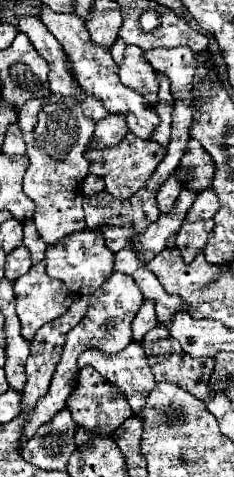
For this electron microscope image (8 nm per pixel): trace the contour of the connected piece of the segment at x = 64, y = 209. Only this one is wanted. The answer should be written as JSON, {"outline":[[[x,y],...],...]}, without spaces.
{"outline":[[[51,93],[41,99],[27,101],[19,111],[17,125],[23,133],[27,155],[31,161],[23,179],[23,191],[37,205],[33,221],[41,239],[47,245],[53,245],[61,237],[67,237],[77,229],[85,229],[81,185],[89,173],[85,149],[93,137],[95,123],[91,117],[83,115],[83,109],[77,99],[65,99],[57,93]]]}

